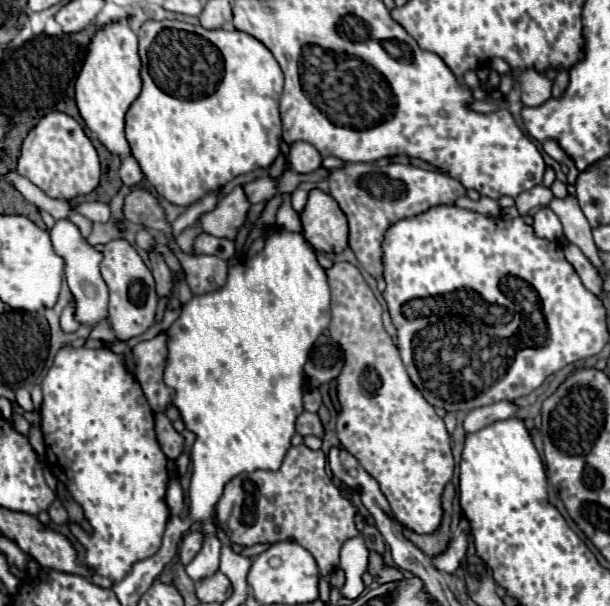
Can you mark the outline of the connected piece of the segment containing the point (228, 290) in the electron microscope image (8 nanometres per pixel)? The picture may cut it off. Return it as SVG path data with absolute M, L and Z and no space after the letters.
M274 230L272 234L266 236L266 246L262 252L258 252L256 256L252 256L246 262L240 262L236 266L232 266L228 270L228 280L222 288L202 294L202 296L192 296L192 300L182 308L178 320L166 330L168 336L168 356L166 356L166 368L164 368L164 384L168 388L174 390L174 398L172 398L172 406L178 408L180 418L184 422L184 426L196 434L194 446L192 446L192 480L190 480L190 490L188 490L188 498L190 498L190 508L188 508L188 516L184 520L186 528L192 528L196 522L200 524L198 530L204 534L204 544L200 548L200 552L196 554L196 558L186 566L186 574L198 582L206 576L212 576L218 570L218 558L220 558L220 540L216 536L216 504L222 498L224 486L238 476L240 472L256 472L256 470L278 470L282 466L282 460L288 452L288 448L292 446L292 436L296 434L296 418L304 412L304 384L306 384L306 376L304 376L304 364L308 360L308 352L312 348L312 344L316 342L316 338L328 328L330 324L330 288L328 288L328 278L326 278L326 270L318 264L316 252L306 244L304 236L298 232L288 232L288 230Z

